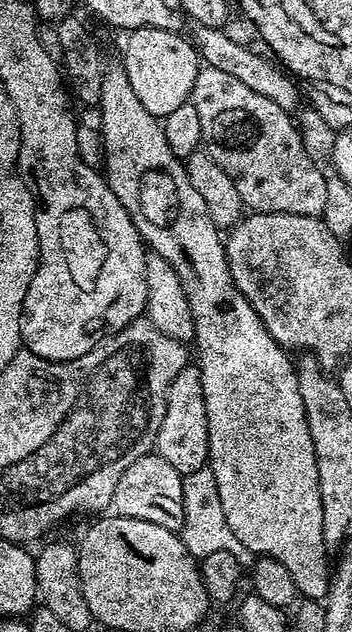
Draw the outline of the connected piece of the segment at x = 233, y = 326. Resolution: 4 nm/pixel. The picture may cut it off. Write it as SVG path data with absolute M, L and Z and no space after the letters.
M115 68L115 70L111 71L108 69L103 74L100 102L97 106L100 111L103 110L101 135L107 184L117 196L117 200L121 200L121 204L126 208L131 223L135 225L136 230L139 232L139 237L154 253L160 254L177 272L177 276L183 285L183 296L189 300L191 305L193 320L195 321L193 346L194 349L199 349L197 365L200 370L201 380L204 382L205 412L208 414L208 459L217 484L217 492L221 496L221 508L225 508L225 520L229 524L229 528L233 528L233 536L237 536L237 540L241 540L241 544L245 544L245 548L249 548L252 554L266 556L273 560L281 560L281 564L285 564L285 568L289 568L289 576L293 576L293 584L297 584L299 593L304 599L326 599L329 585L329 569L327 570L329 547L327 541L323 538L323 508L321 506L319 477L317 476L317 456L315 455L313 436L309 436L307 413L305 412L305 404L301 400L292 355L284 347L279 346L277 340L273 340L273 336L269 336L265 324L259 319L257 312L253 312L253 304L249 304L249 300L245 300L245 296L237 288L237 284L229 272L227 248L224 239L221 237L220 227L213 224L213 220L209 216L209 208L205 208L205 200L201 200L197 188L193 188L193 184L187 175L186 165L175 155L173 148L169 148L169 144L165 140L162 121L153 117L145 108L145 104L141 104L141 100L137 100L137 92L133 92L133 84L129 84L129 76L123 69Z

